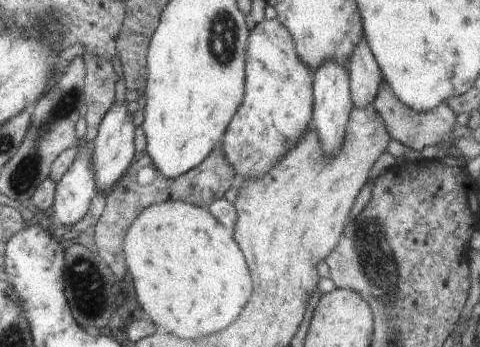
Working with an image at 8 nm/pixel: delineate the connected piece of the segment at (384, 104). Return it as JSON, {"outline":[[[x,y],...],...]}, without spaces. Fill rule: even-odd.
{"outline":[[[385,81],[380,84],[380,90],[373,100],[372,108],[378,113],[378,116],[384,120],[384,126],[390,134],[390,138],[398,140],[400,144],[412,148],[412,150],[422,150],[426,146],[438,146],[440,142],[451,142],[450,134],[456,126],[456,115],[447,105],[447,102],[438,104],[436,108],[428,112],[414,112],[408,106],[404,106],[396,94],[390,90],[390,86]]]}

